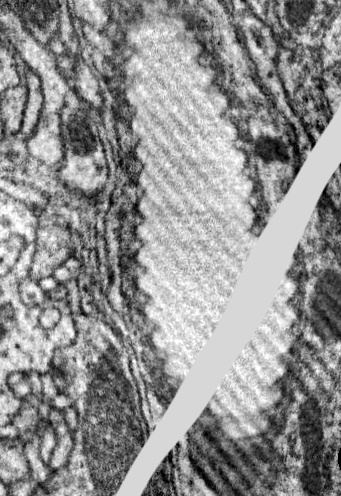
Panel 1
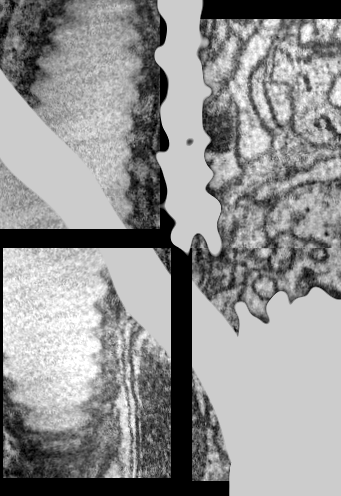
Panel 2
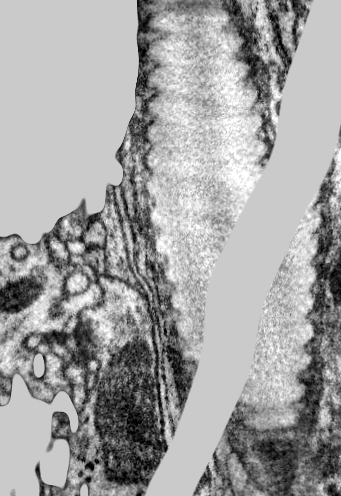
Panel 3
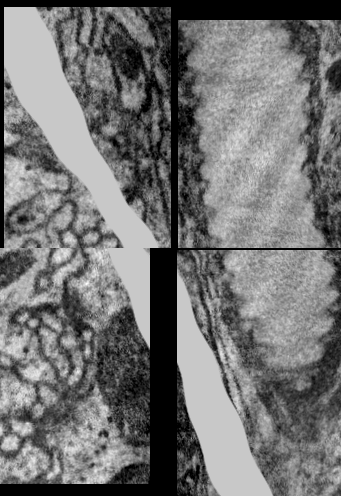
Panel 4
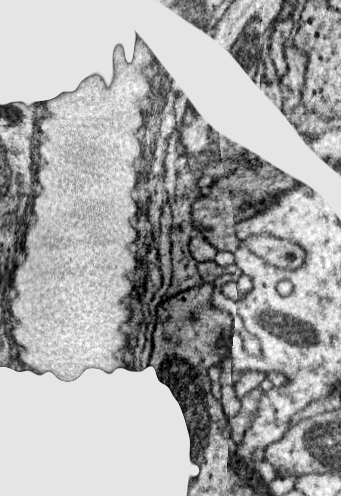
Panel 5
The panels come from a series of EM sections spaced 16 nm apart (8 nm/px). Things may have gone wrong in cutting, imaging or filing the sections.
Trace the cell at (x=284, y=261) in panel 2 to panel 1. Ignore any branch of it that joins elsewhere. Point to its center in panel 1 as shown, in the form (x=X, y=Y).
(x=30, y=293)

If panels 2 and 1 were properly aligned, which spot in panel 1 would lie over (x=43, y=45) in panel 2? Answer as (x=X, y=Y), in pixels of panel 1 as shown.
(x=203, y=56)

